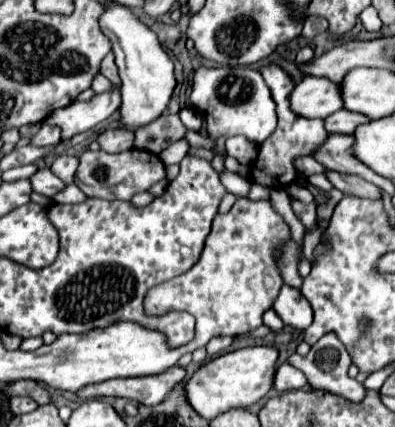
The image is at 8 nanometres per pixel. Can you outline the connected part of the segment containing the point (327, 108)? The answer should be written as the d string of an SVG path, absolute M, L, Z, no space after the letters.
M314 75L296 85L290 103L298 115L308 119L326 119L344 107L344 103L340 103L340 83L332 83L330 79Z

